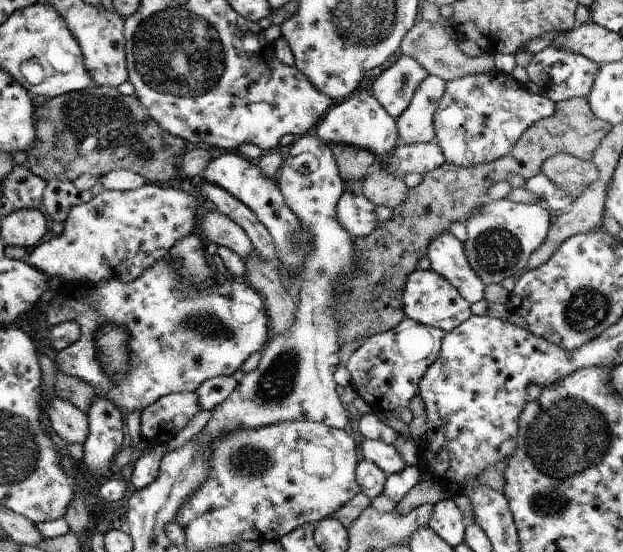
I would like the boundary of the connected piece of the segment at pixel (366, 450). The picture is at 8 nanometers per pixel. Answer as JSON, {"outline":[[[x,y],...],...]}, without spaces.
{"outline":[[[363,438],[358,439],[358,444],[362,449],[364,460],[376,464],[387,475],[398,474],[407,467],[394,445],[384,444],[381,440]]]}

